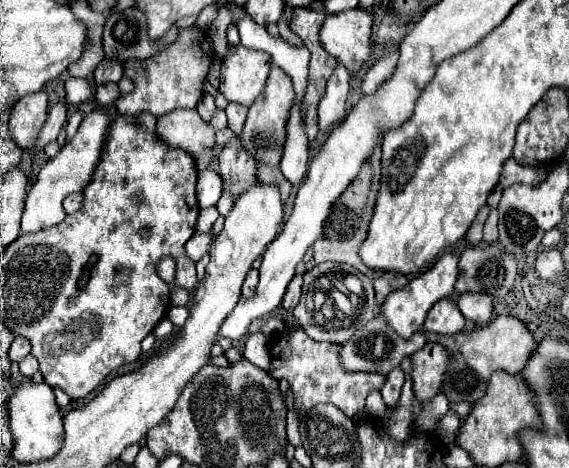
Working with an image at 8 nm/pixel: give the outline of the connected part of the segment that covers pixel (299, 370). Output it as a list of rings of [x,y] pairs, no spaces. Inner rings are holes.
[[[287,329],[275,333],[269,339],[271,351],[271,369],[269,373],[275,379],[287,379],[295,393],[297,415],[305,415],[317,403],[331,403],[339,407],[347,417],[353,417],[365,407],[365,397],[371,389],[381,389],[385,377],[377,373],[345,373],[339,365],[341,345],[317,343],[305,335],[303,329]]]

